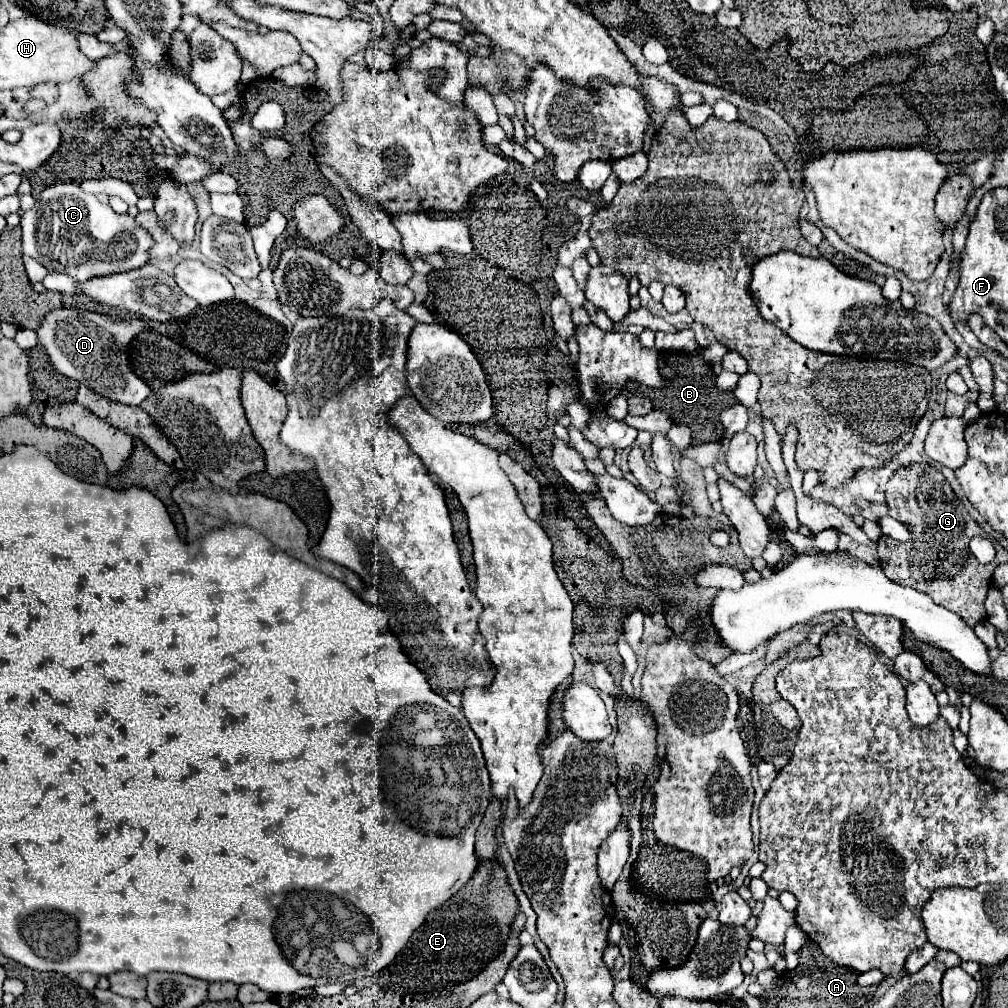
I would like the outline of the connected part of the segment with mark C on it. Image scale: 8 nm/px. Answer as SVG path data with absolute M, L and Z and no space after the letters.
M55 183L47 187L35 201L35 205L21 215L23 229L23 253L35 257L47 271L67 273L77 281L87 281L99 275L113 275L131 269L139 269L149 261L149 249L153 237L141 229L131 215L117 215L109 203L101 203L93 193L85 193L79 183Z

